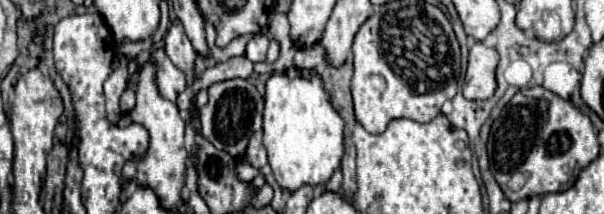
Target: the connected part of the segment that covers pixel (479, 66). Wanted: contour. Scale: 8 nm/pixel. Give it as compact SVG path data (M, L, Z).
M474 43L468 55L468 71L464 77L464 97L470 101L490 99L498 87L496 83L498 53L484 43Z

